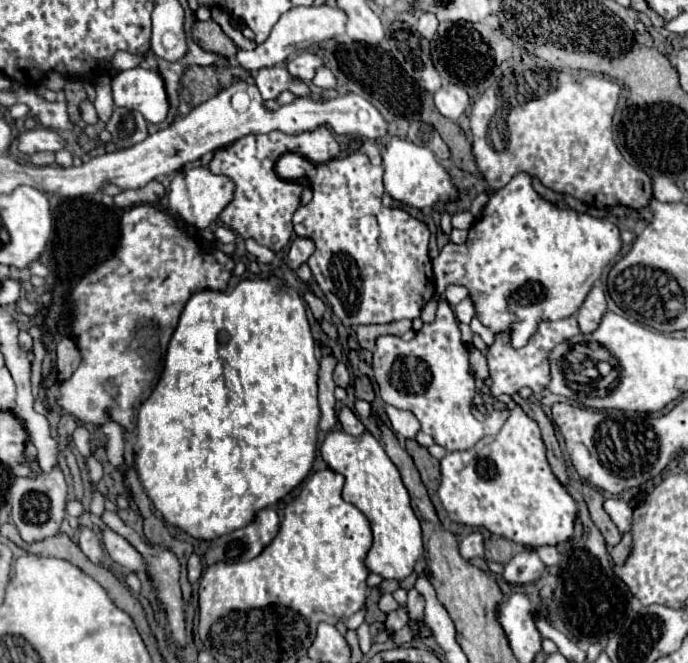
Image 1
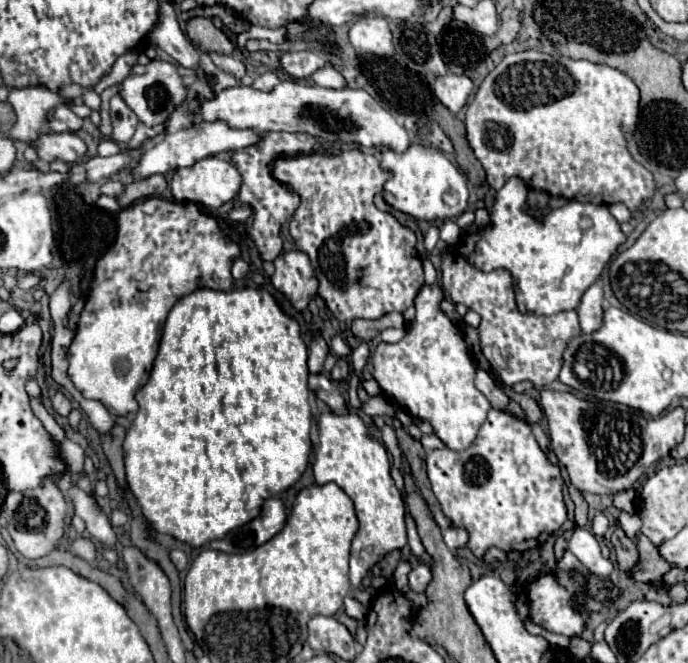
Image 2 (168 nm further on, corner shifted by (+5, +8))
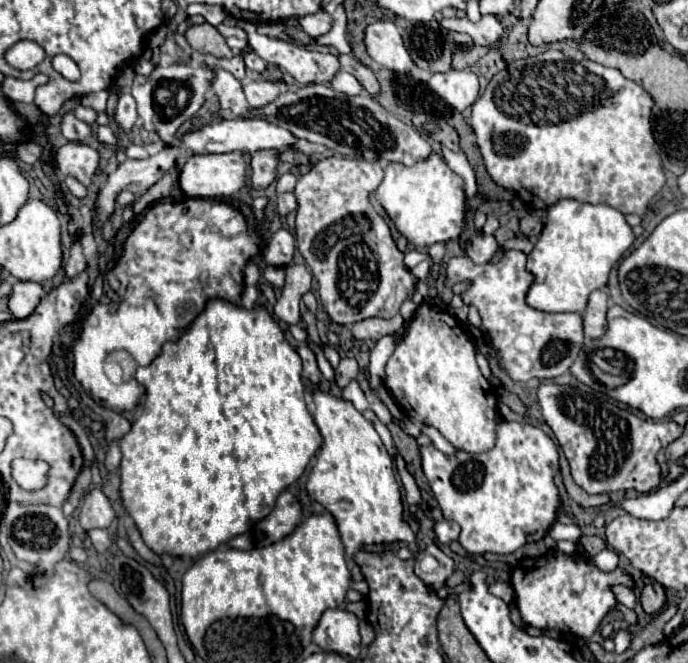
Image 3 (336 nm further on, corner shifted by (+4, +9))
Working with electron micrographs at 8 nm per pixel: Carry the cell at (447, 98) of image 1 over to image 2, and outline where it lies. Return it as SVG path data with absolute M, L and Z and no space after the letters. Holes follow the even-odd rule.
M448 73L448 75L436 77L436 83L434 83L434 95L452 113L458 113L466 105L470 91L472 91L472 81L464 75Z

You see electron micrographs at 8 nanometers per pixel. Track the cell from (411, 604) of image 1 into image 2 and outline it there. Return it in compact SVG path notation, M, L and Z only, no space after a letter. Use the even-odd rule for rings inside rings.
M418 563L414 565L414 569L410 571L408 575L408 581L410 581L410 589L416 591L416 593L424 593L426 591L426 585L430 581L430 569L426 563Z

